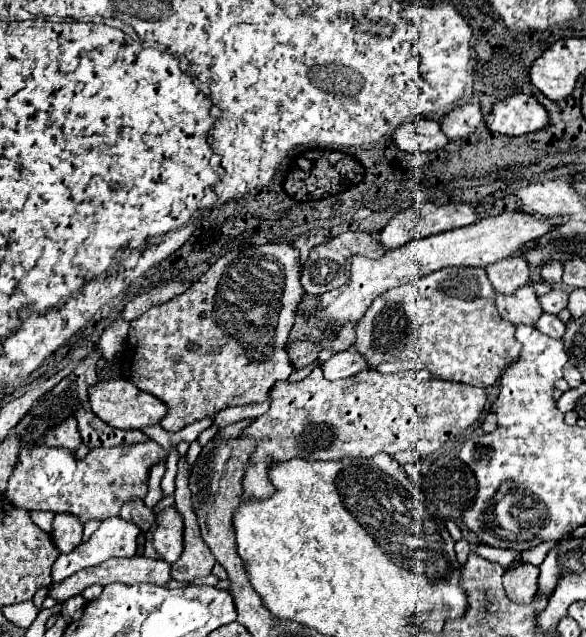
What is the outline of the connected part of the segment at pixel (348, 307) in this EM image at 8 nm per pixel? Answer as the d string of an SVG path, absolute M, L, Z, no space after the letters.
M502 213L498 217L486 217L482 221L476 221L468 227L460 227L460 229L452 229L440 235L432 235L428 239L412 239L412 243L398 247L396 251L386 251L382 259L368 259L368 257L360 257L354 255L352 257L352 269L350 269L350 279L346 281L346 285L332 289L324 295L320 295L320 303L318 303L318 311L316 317L320 319L320 323L316 321L308 321L304 323L304 317L298 315L292 331L290 331L290 341L294 339L316 339L322 333L326 337L332 337L332 333L344 325L346 321L358 321L364 317L364 311L370 307L370 303L380 297L382 293L400 287L404 283L410 283L412 279L430 275L438 269L444 267L452 267L452 265L466 265L466 267L486 267L490 263L496 263L508 255L512 255L514 251L518 251L524 243L542 237L544 233L548 233L550 229L554 229L556 225L564 223L564 217L556 217L556 219L544 219L538 215L526 215L526 213Z

